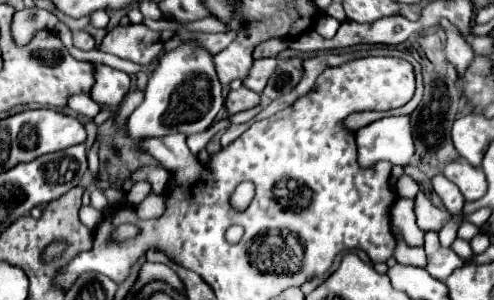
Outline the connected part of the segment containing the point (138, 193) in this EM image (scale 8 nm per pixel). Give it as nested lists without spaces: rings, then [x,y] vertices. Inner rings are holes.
[[[148,181],[137,182],[134,184],[130,192],[126,194],[126,201],[130,204],[139,204],[151,192],[152,187]]]

